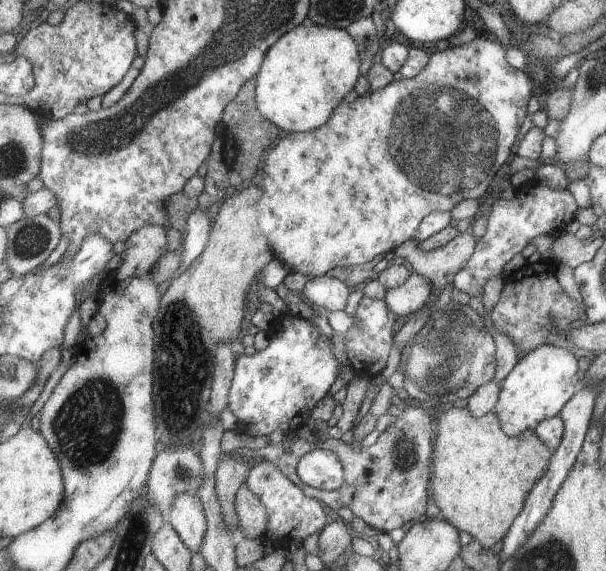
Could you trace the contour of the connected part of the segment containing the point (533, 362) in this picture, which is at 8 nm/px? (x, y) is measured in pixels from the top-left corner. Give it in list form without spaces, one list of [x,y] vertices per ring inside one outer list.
[[[545,344],[525,354],[519,364],[503,380],[501,398],[497,404],[497,416],[503,422],[503,430],[509,436],[523,436],[523,432],[535,430],[535,434],[545,442],[547,450],[555,450],[561,434],[563,422],[559,412],[573,400],[573,394],[581,388],[577,378],[577,360],[571,354],[571,348],[565,344]]]

